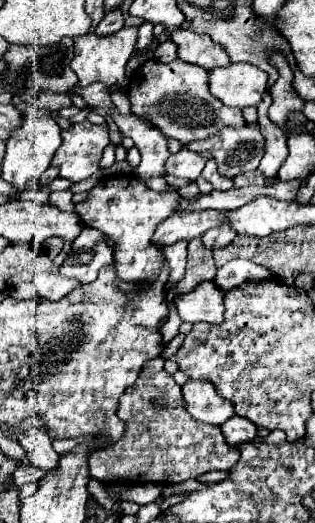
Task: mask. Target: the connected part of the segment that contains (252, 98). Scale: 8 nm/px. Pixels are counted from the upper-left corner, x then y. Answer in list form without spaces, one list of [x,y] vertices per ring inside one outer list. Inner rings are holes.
[[[229,64],[209,70],[209,90],[227,106],[257,106],[267,92],[267,72],[253,64]]]

